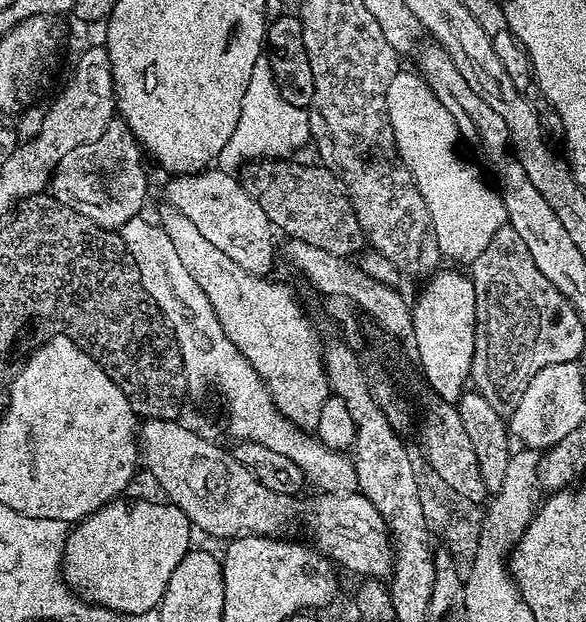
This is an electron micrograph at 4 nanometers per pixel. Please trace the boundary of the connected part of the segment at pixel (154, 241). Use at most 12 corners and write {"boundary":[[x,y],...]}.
{"boundary":[[163,226],[120,234],[175,331],[189,388],[216,384],[232,439],[294,459],[320,493],[353,458],[278,411]]}

